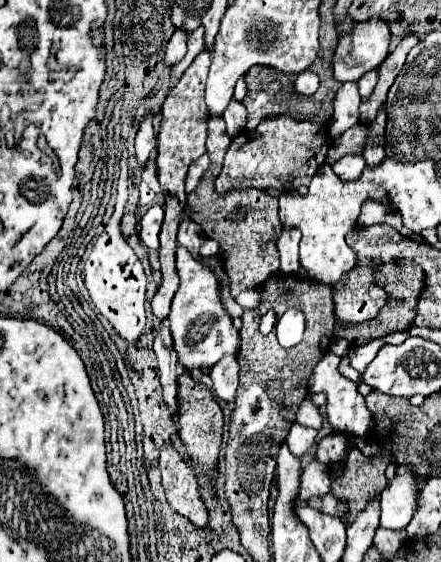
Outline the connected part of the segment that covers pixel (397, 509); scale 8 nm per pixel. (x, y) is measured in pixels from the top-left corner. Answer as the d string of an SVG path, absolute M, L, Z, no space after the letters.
M406 464L397 468L397 478L387 482L385 490L381 492L381 522L379 528L405 528L409 524L415 504L419 498L417 480L411 476L411 470Z

